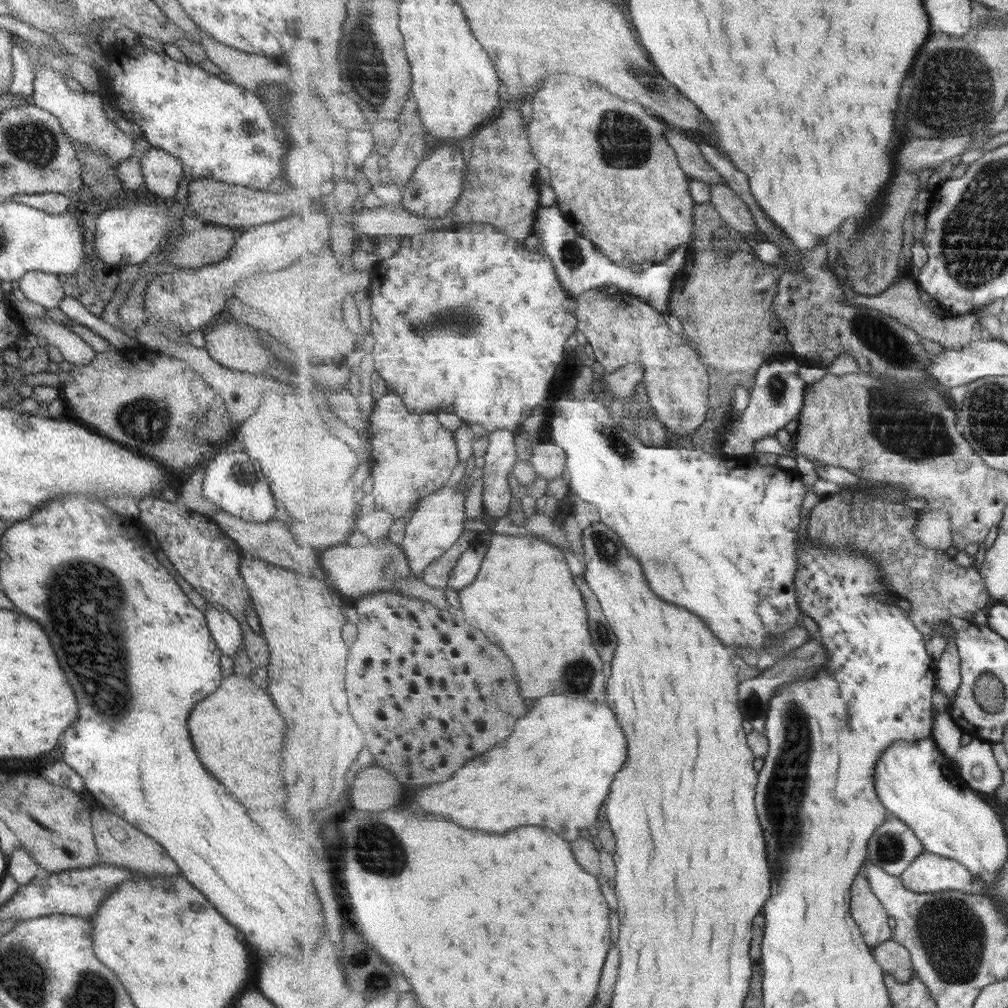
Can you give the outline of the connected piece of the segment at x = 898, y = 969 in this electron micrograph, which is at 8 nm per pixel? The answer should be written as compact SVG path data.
M887 940L873 951L885 974L893 975L899 982L909 982L915 976L910 949L899 941Z

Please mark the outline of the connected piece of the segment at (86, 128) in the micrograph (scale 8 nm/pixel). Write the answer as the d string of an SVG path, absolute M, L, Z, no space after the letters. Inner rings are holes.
M35 63L32 72L34 72L32 104L52 114L73 144L81 143L92 151L99 151L115 161L116 164L120 164L122 160L136 155L135 138L123 133L112 121L106 119L106 115L102 111L101 93L78 93L70 90L65 85L65 76L43 63Z

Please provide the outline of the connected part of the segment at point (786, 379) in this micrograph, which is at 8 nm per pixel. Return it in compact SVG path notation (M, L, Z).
M789 354L778 356L758 370L756 383L751 390L749 405L741 412L740 419L737 419L737 416L733 414L732 423L728 424L728 428L725 428L724 434L722 434L720 449L724 457L753 457L753 446L757 440L767 438L767 436L775 437L775 432L785 428L789 422L799 421L806 399L806 390L809 386L799 376L799 368L802 364L793 354Z

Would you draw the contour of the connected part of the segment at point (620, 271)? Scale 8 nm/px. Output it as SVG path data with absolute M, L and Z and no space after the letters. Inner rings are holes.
M557 204L548 207L541 205L538 208L533 235L543 240L545 255L551 257L563 289L573 297L577 298L594 289L602 290L614 286L618 288L618 292L628 294L630 298L638 297L663 314L669 313L675 278L686 266L690 255L690 244L683 244L667 257L667 260L655 262L651 268L635 273L629 268L615 264L605 253L599 251L599 247L595 247L591 240L580 236L576 226L563 215Z

